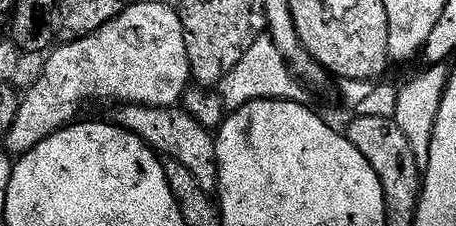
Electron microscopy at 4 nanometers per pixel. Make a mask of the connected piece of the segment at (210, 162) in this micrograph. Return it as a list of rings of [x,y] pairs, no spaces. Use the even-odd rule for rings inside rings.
[[[134,103],[114,106],[112,122],[139,135],[154,151],[165,159],[177,159],[179,165],[184,165],[190,171],[191,177],[199,181],[199,189],[210,193],[217,190],[217,141],[210,128],[204,127],[195,117],[191,117],[180,106],[144,107]]]

